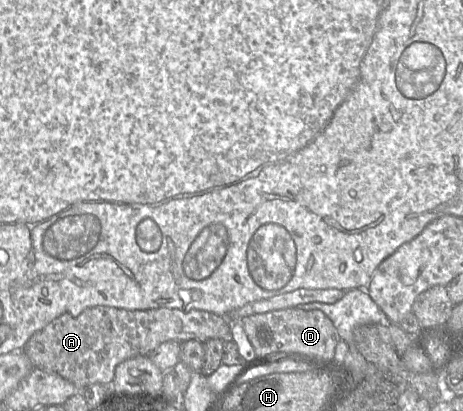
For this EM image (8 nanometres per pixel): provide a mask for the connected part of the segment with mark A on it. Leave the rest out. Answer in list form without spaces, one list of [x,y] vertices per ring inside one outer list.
[[[94,306],[78,316],[65,313],[36,332],[23,347],[33,368],[55,373],[84,389],[95,383],[111,385],[116,366],[136,356],[147,356],[166,341],[185,342],[230,339],[231,321],[204,310],[183,311],[170,308],[126,310]]]

